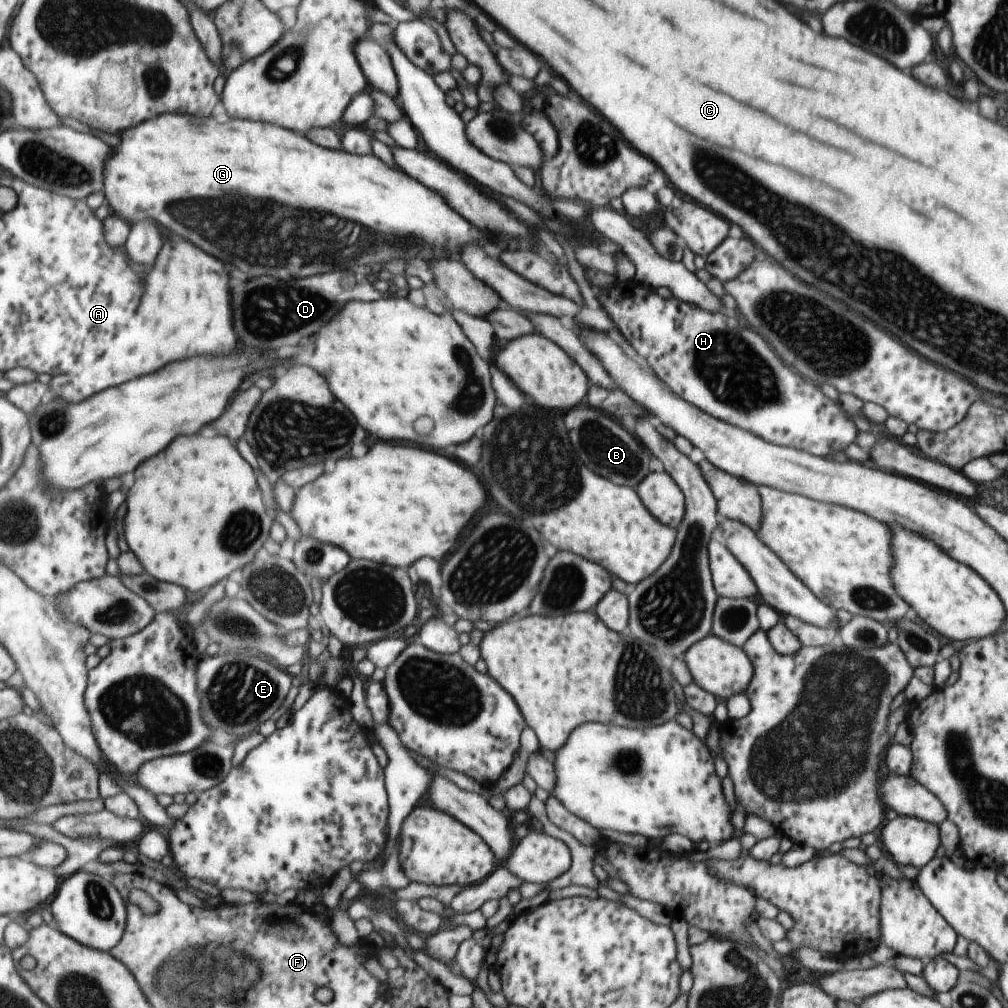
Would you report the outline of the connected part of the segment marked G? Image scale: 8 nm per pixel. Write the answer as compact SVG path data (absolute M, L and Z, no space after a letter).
M159 114L151 120L145 120L139 126L127 128L120 134L121 142L113 146L113 154L105 164L105 198L108 200L111 214L125 220L130 226L135 226L139 222L147 219L156 220L163 224L171 232L181 234L185 240L193 242L195 246L207 250L209 254L217 256L223 262L229 262L233 266L239 266L245 274L251 274L253 278L263 276L263 274L273 274L275 278L305 278L313 274L323 274L323 272L333 272L339 270L339 254L341 254L341 270L349 270L355 266L371 266L371 264L387 264L393 259L403 258L407 262L411 258L425 260L425 258L447 258L451 254L457 254L457 250L463 244L477 242L483 234L475 230L471 224L467 224L459 214L455 214L451 208L443 204L443 200L415 182L413 178L399 174L391 168L387 168L381 160L375 156L363 156L349 154L349 152L335 152L335 150L325 150L311 142L309 138L275 126L275 124L265 124L265 122L253 122L253 120L231 120L227 124L219 124L215 118L197 118L197 116L183 116L183 114Z

